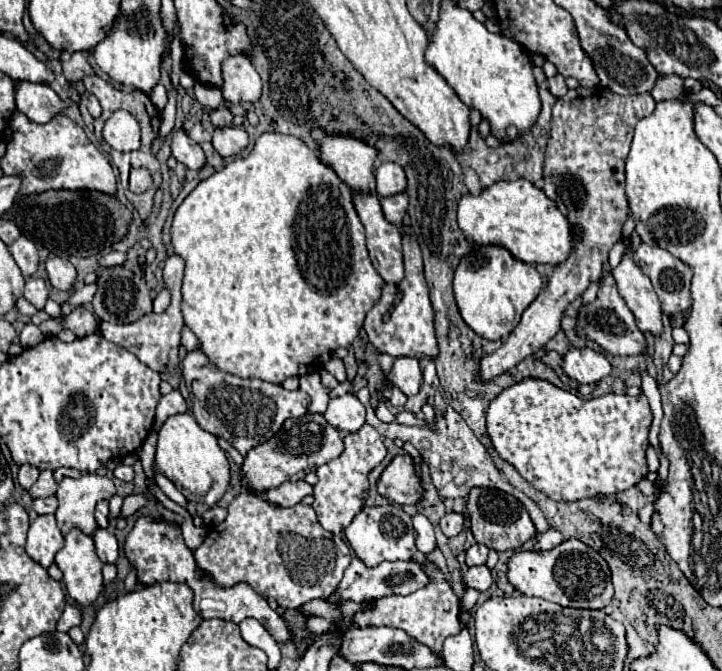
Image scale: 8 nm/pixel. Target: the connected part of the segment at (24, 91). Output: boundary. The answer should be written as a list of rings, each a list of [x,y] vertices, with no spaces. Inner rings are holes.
[[[26,81],[18,83],[18,111],[24,113],[32,123],[48,123],[56,115],[68,109],[68,101],[62,101],[50,85],[30,85]]]

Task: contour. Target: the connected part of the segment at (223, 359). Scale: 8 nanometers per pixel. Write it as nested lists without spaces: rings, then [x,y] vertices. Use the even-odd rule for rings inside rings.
[[[262,133],[256,139],[254,149],[246,157],[234,159],[222,171],[210,175],[208,179],[196,185],[196,189],[182,201],[182,205],[174,213],[172,245],[174,245],[174,251],[186,261],[184,283],[182,283],[182,315],[184,315],[184,323],[198,337],[200,349],[222,371],[228,371],[240,377],[258,377],[270,383],[282,383],[286,377],[292,377],[292,375],[300,377],[300,375],[316,373],[324,369],[324,365],[332,359],[334,349],[348,347],[354,343],[354,339],[358,337],[358,331],[362,329],[366,313],[378,303],[380,291],[384,287],[382,277],[376,273],[368,257],[364,227],[356,215],[356,209],[352,203],[352,191],[348,189],[348,185],[342,183],[330,167],[320,163],[316,159],[316,153],[310,147],[306,147],[304,141],[290,135],[280,135],[280,133]]]

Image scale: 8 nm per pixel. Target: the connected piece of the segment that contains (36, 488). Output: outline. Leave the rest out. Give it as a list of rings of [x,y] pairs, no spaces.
[[[42,471],[38,481],[32,485],[30,495],[34,499],[38,499],[38,497],[52,497],[52,495],[56,495],[56,489],[58,489],[58,483],[54,481],[52,471]]]

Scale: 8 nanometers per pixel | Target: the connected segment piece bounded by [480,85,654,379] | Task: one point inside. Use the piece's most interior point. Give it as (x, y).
(591, 131)

